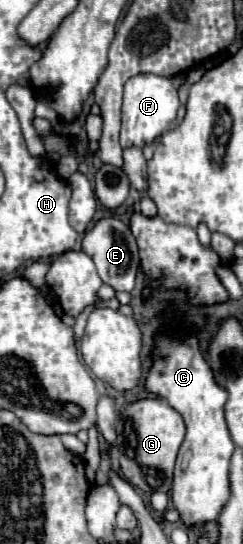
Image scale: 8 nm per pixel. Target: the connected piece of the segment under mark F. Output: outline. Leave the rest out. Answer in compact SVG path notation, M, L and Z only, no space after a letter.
M141 73L137 77L131 77L125 83L125 95L123 95L123 125L121 125L121 147L139 147L151 145L159 135L169 131L177 121L177 111L181 107L179 93L173 87L171 79Z

